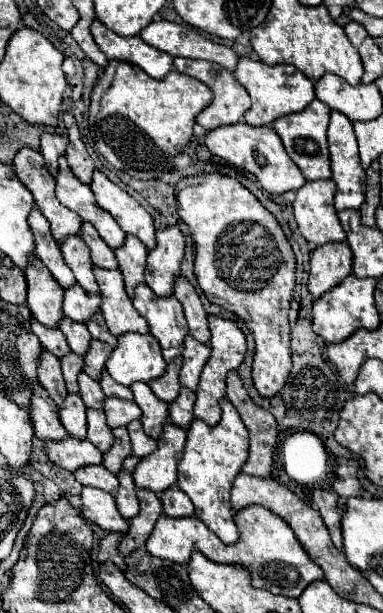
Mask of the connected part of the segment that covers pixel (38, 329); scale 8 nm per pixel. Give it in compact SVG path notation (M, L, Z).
M32 318L32 332L40 338L44 350L52 352L56 358L64 358L66 354L70 354L70 346L66 344L66 338L58 328L46 328Z

